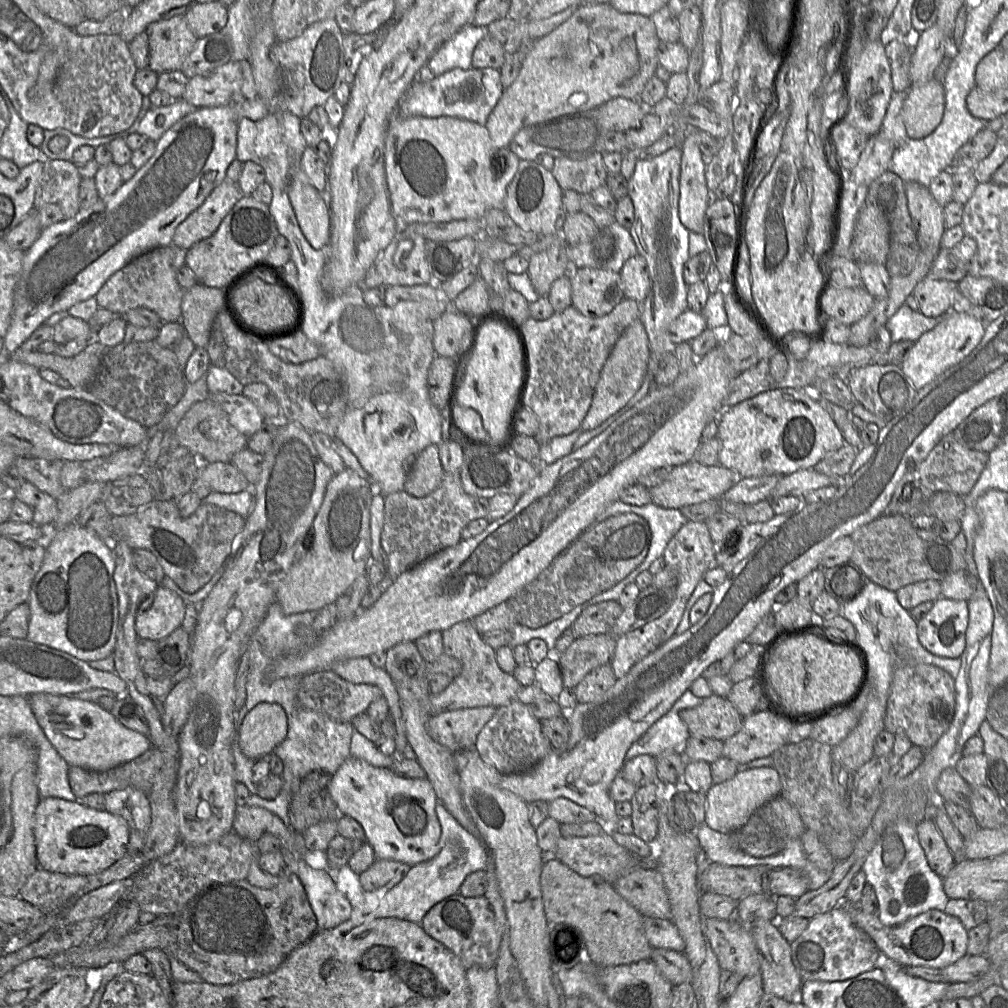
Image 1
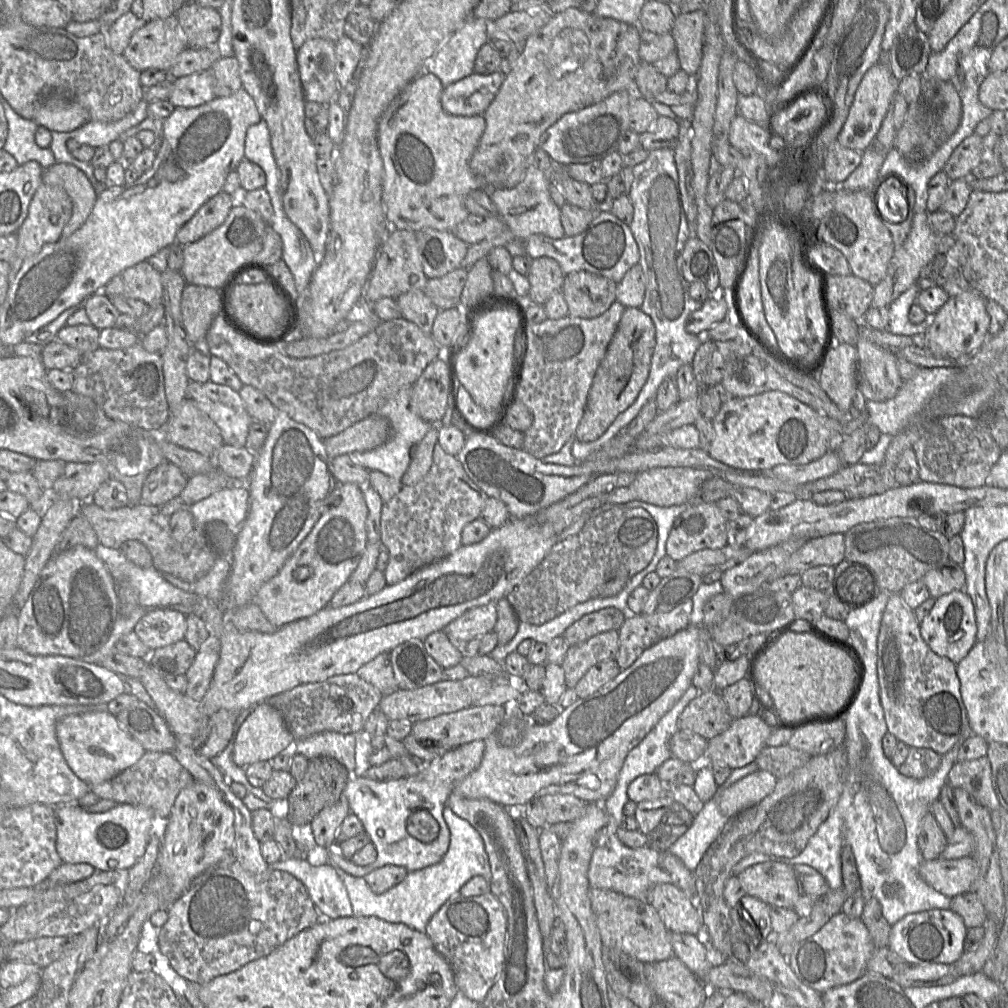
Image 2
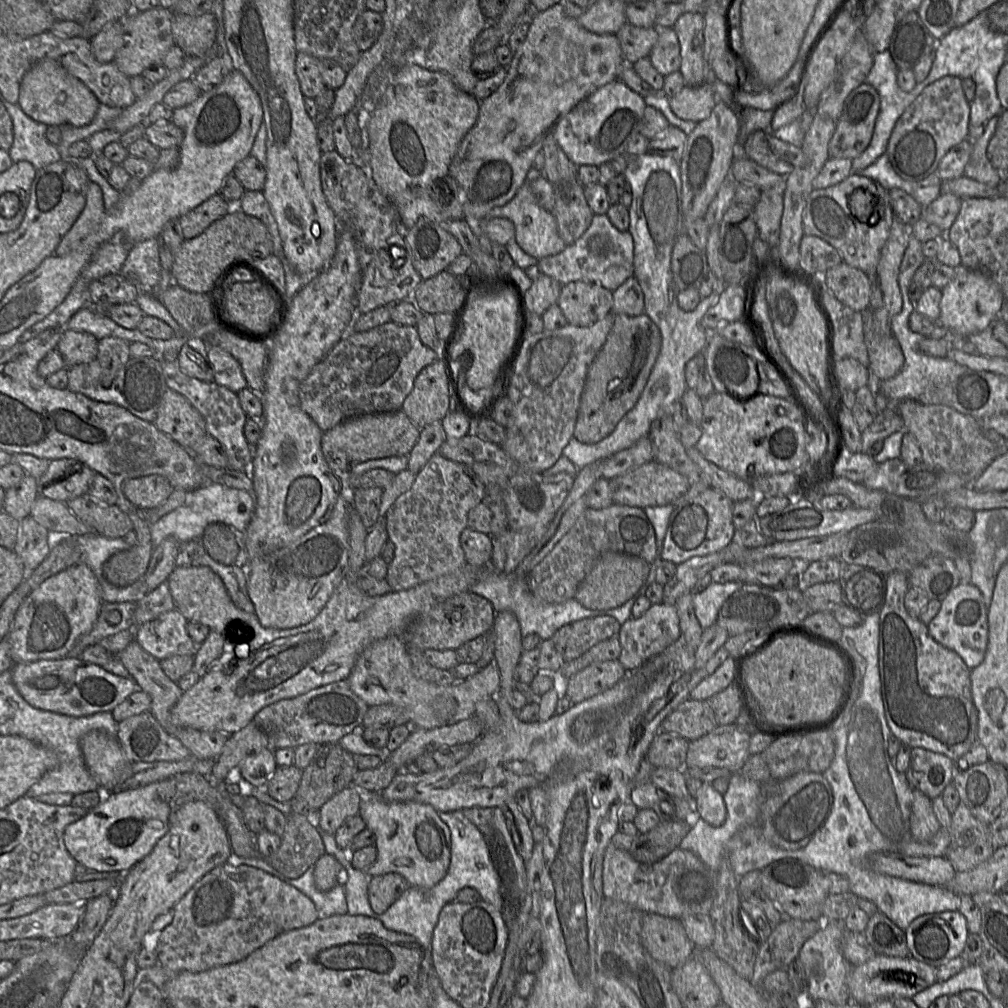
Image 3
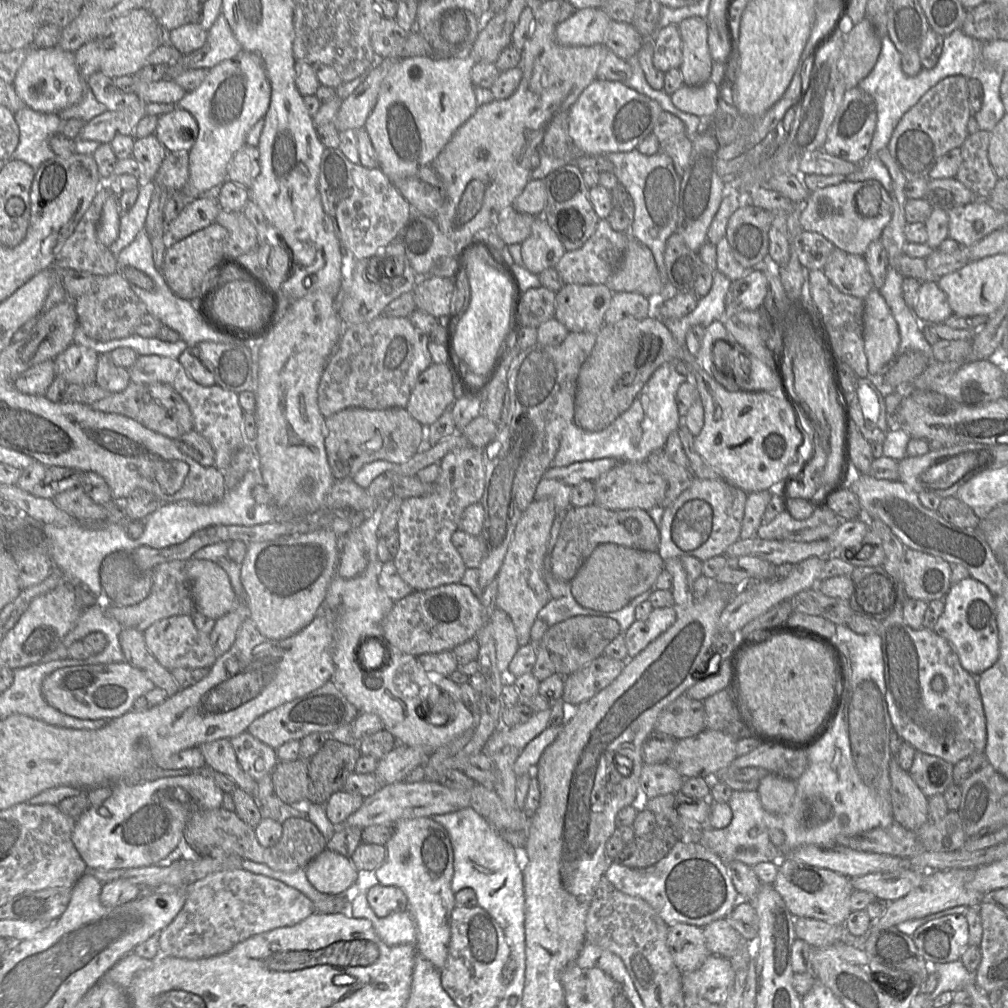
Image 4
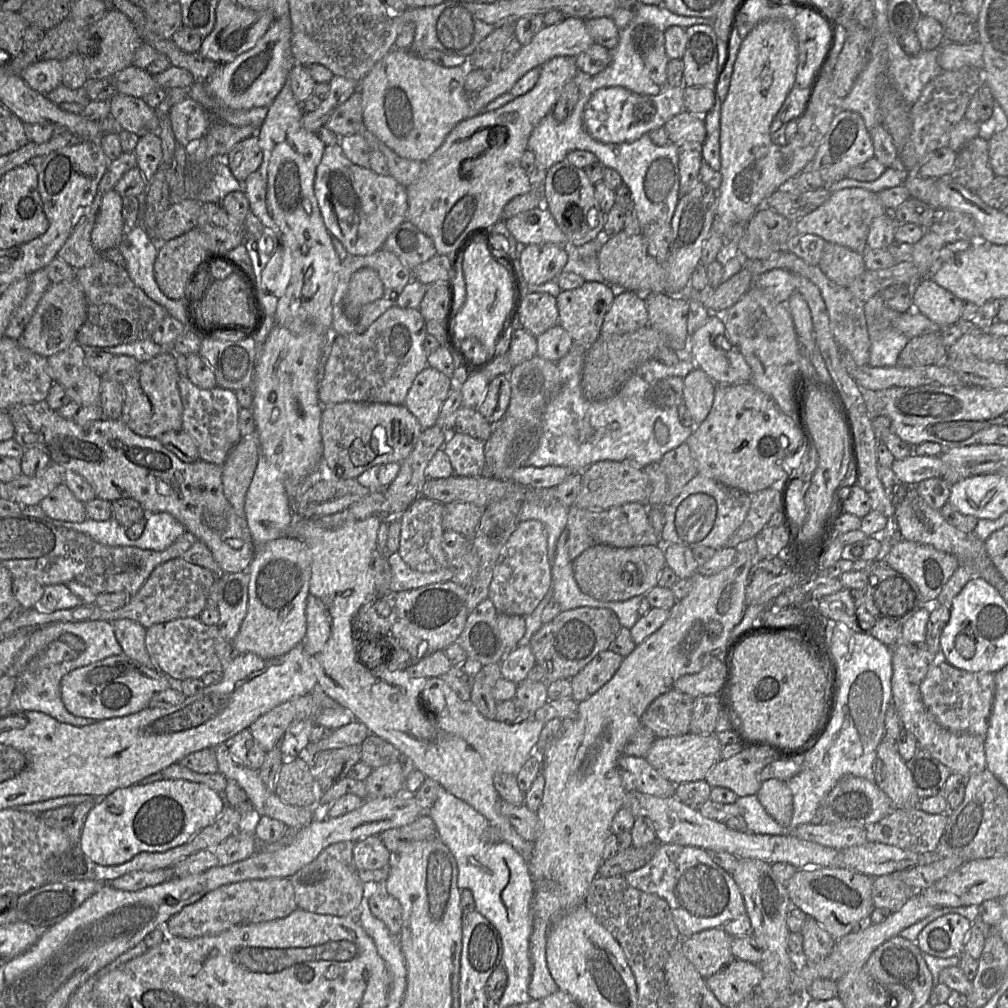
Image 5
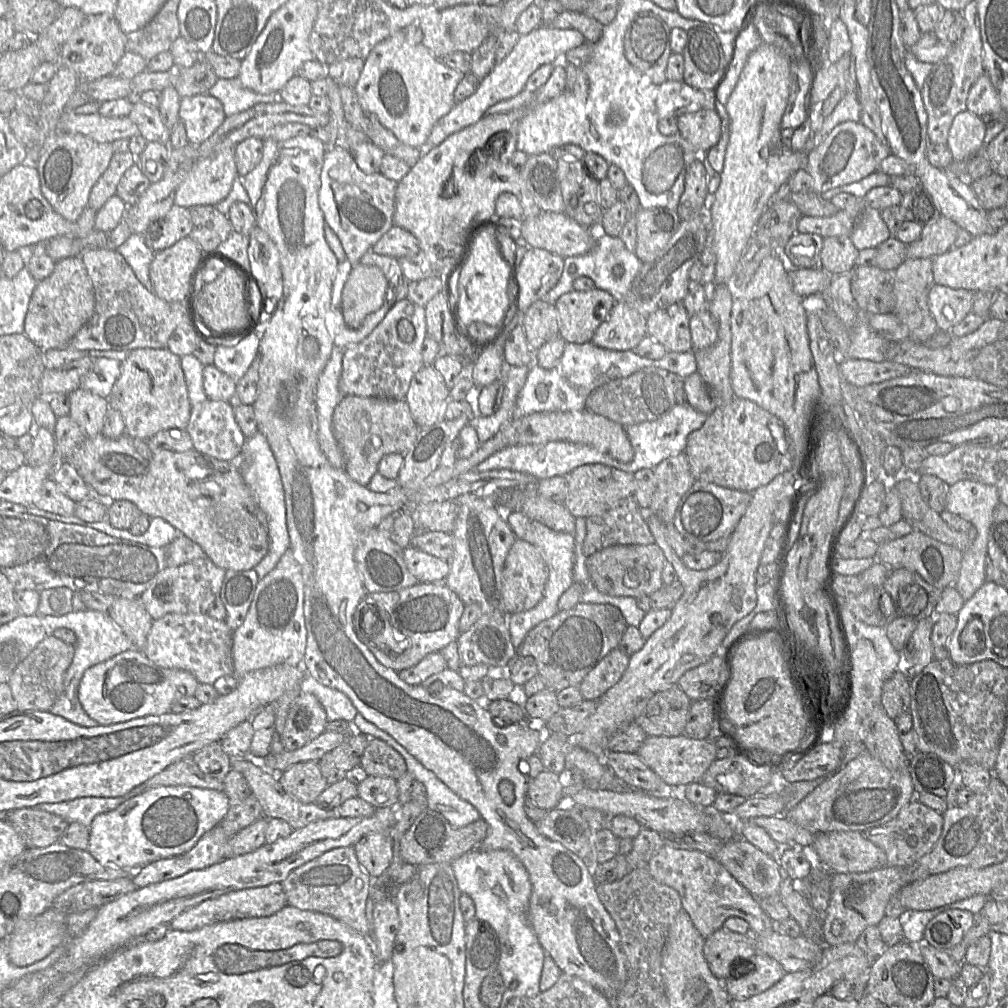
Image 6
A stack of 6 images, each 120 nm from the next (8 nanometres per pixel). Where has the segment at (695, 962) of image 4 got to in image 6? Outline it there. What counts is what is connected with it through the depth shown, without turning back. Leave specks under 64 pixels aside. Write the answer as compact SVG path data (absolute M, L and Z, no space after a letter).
M722 927L714 932L710 937L705 939L703 946L704 957L710 967L713 975L719 980L731 978L732 964L739 960L735 967L735 975L732 977L737 979L746 975L743 969L739 972L742 963L750 964L747 959L757 953L755 936L750 934L739 934Z

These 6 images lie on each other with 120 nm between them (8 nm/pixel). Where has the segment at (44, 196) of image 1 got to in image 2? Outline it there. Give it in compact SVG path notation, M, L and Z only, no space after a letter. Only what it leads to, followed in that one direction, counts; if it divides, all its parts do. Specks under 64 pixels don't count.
M54 164L43 171L42 183L62 188L72 201L72 215L62 230L66 238L87 220L97 199L97 193L87 176L71 164Z

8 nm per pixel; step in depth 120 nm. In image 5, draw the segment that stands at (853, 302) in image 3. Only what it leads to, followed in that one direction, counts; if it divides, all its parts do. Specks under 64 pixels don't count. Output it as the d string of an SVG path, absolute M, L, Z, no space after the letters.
M831 242L825 243L819 267L831 281L846 288L866 270L863 254Z

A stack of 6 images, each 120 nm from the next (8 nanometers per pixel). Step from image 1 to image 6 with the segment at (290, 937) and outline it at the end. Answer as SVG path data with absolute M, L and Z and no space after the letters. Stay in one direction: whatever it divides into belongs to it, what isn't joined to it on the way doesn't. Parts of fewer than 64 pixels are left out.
M280 882L267 886L245 888L222 894L216 898L204 900L173 918L169 927L170 929L179 931L193 931L218 922L271 916L286 905L288 905L286 894Z

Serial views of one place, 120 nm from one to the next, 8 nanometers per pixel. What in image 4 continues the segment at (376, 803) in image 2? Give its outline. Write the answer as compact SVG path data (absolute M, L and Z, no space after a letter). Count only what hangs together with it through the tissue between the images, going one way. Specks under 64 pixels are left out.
M431 817L402 819L393 828L393 835L385 845L384 862L375 871L376 877L380 884L397 886L404 891L407 911L416 927L417 954L441 970L448 956L451 913L456 907L455 893L451 889L454 853L449 833Z

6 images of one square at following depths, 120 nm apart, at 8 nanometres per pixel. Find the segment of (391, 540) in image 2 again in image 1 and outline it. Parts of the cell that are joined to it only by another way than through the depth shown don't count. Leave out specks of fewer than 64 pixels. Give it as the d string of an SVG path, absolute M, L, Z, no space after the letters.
M444 472L439 487L422 498L405 491L386 495L381 544L387 557L387 576L396 579L438 552L456 545L462 539L462 529L473 520L486 518L488 512L489 499L467 494L460 473Z

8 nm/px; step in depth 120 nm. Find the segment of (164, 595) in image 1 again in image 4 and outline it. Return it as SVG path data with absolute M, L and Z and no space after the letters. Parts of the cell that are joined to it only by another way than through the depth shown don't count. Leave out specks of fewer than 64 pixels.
M181 615L153 623L143 632L145 645L155 659L167 670L175 668L211 668L217 660L209 634L198 630L192 616Z

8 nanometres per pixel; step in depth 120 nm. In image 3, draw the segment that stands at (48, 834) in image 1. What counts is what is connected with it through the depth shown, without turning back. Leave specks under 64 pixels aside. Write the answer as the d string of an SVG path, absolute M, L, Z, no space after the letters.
M168 778L110 794L84 817L66 827L63 839L67 851L79 864L91 870L131 870L167 833L170 826L169 802L175 791L175 780Z

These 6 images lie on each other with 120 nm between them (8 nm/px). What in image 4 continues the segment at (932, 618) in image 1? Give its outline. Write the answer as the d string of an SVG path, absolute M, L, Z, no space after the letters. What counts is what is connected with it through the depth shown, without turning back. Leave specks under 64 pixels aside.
M969 577L951 585L945 595L944 610L933 631L946 639L956 651L962 667L974 676L993 666L999 658L996 605L988 587Z

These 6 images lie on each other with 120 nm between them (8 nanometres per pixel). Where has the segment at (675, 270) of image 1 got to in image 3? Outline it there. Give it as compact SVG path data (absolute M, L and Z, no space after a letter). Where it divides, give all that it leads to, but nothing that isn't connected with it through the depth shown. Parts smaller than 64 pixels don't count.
M649 153L627 157L627 167L622 174L632 190L628 231L634 242L633 276L638 280L643 292L644 314L660 330L661 347L638 401L618 422L614 430L594 444L583 444L573 436L563 448L562 455L578 469L631 447L640 438L649 434L654 419L662 415L673 415L673 405L681 400L687 389L685 365L691 358L704 351L709 335L713 332L706 331L700 321L721 294L721 288L713 290L709 296L702 298L692 311L684 311L679 307L677 295L680 291L673 280L671 256L678 237L685 233L680 162L670 156Z

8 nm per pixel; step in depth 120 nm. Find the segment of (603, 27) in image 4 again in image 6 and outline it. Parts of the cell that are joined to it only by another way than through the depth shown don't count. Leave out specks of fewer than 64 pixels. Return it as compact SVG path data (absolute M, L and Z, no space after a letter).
M541 25L526 35L518 36L510 54L495 64L492 71L480 81L476 91L463 101L457 102L450 112L435 124L422 151L436 147L451 134L475 124L489 107L520 93L525 88L528 78L540 66L563 63L562 58L569 50L585 42L585 37L575 29L556 29L547 25Z

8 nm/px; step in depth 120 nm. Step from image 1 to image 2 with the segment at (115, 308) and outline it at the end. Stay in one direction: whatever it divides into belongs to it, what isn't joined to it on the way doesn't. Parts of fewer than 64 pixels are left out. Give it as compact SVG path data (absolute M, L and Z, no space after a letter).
M147 260L142 261L112 278L101 292L108 298L119 295L157 305L163 302L161 273Z

